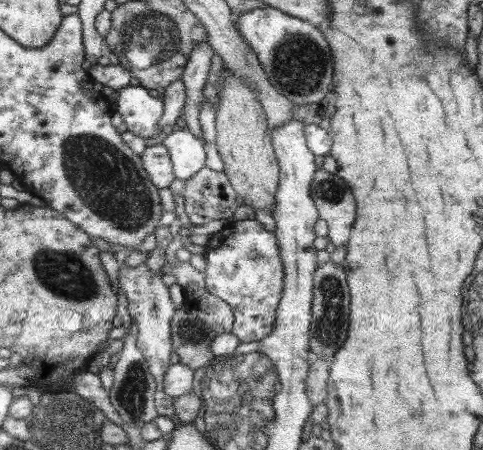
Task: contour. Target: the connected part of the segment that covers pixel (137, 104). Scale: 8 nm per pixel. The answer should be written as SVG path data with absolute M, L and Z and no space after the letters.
M141 85L118 90L116 112L125 130L142 139L158 134L157 120L163 114L162 101Z

